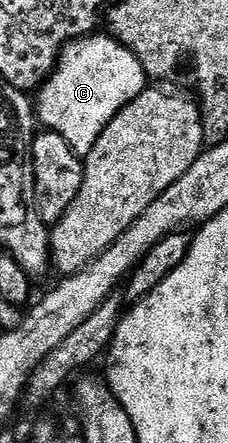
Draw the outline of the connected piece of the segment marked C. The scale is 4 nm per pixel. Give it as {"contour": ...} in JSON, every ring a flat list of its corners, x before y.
{"contour":[[89,34,79,40,72,41,63,52,60,53,56,71,44,81,39,89,40,104,38,100,38,120,47,131,57,132,65,142,81,158,87,158,94,142,102,134,102,130,119,112,126,107,146,87,144,68,140,60,129,48,123,48,111,35]]}

